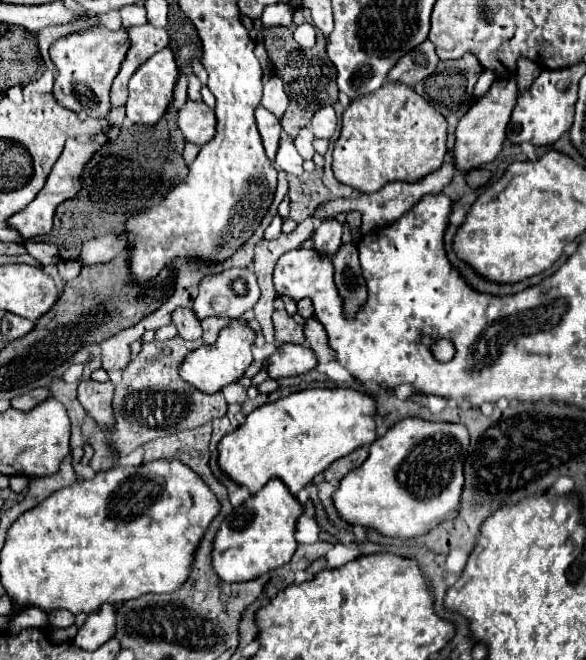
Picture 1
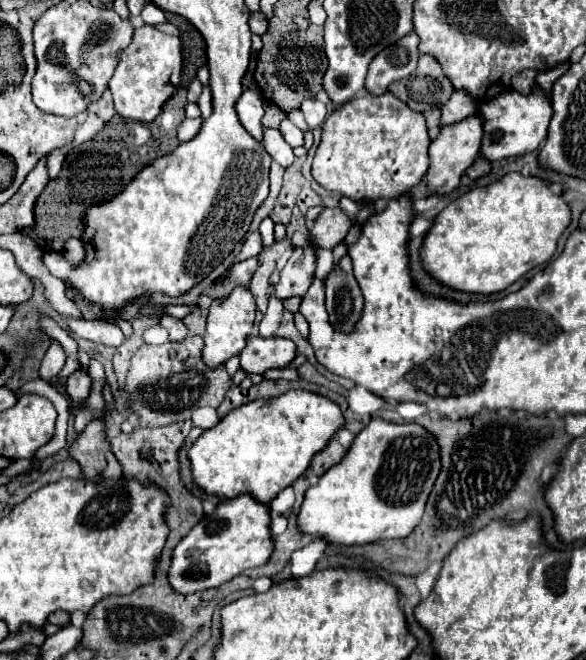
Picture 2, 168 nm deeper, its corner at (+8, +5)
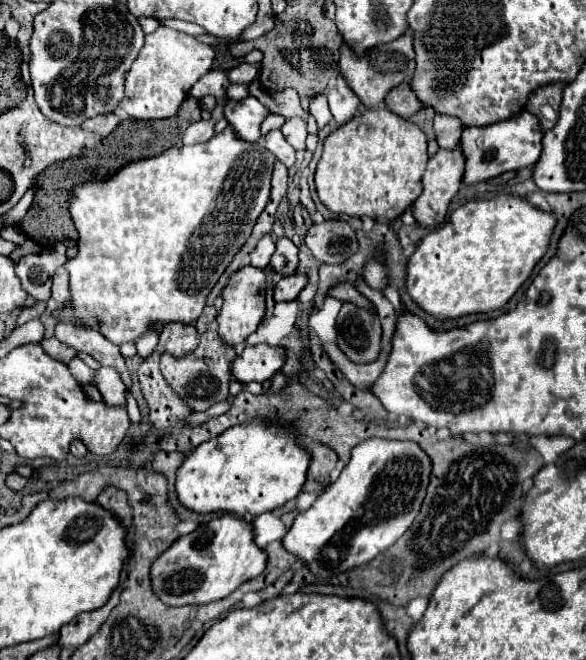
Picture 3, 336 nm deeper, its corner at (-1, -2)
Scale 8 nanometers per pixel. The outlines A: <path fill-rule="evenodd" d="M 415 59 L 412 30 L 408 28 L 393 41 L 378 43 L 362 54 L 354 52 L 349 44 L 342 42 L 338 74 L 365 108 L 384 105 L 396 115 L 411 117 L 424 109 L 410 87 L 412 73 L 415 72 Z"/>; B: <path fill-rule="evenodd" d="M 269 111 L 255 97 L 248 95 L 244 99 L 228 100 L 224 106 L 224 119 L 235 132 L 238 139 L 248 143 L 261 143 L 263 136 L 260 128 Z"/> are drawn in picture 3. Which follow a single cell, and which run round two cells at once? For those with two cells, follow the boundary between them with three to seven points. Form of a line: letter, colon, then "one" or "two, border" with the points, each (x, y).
A: two, border (409, 82), (403, 81), (397, 84), (384, 97), (383, 104)
B: one

